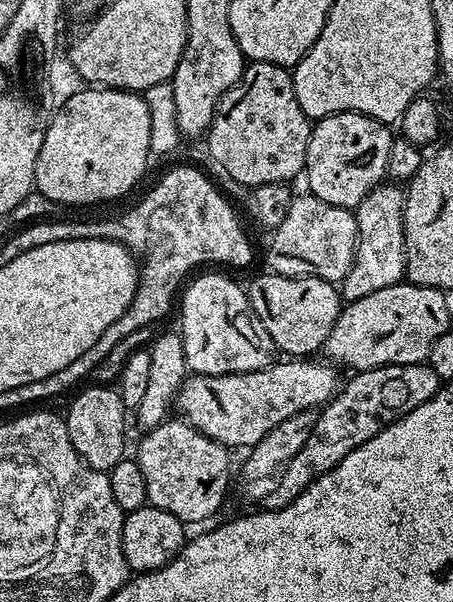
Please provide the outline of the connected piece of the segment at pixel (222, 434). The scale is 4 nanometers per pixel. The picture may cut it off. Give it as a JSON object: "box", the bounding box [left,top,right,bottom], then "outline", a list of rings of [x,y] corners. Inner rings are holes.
{"box":[176,358,340,450],"outline":[[[286,358],[283,359],[283,364],[275,362],[270,367],[255,372],[219,376],[187,375],[182,387],[178,389],[176,408],[183,412],[179,413],[187,424],[200,430],[217,444],[224,444],[230,450],[235,450],[234,448],[249,450],[260,442],[260,438],[264,438],[264,434],[268,434],[268,430],[280,426],[284,418],[292,418],[292,414],[321,409],[337,396],[340,387],[339,369],[333,363],[319,360],[318,358]]]}

